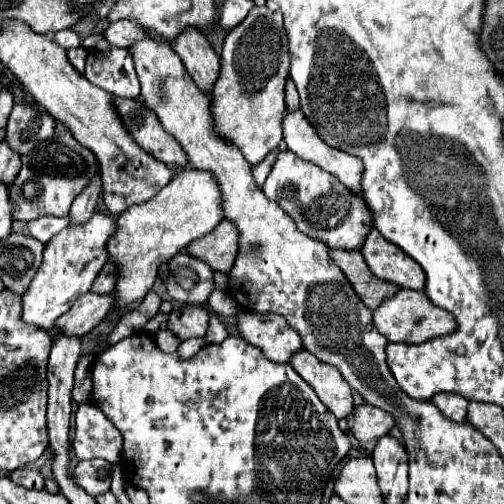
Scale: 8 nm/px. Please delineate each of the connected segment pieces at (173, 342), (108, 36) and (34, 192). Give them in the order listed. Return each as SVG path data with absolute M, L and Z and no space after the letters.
M158 330L156 336L154 336L154 340L156 340L156 346L158 346L162 352L176 352L178 346L182 344L180 338L172 336L172 332L168 332L168 330Z
M118 20L112 22L106 30L104 30L104 40L112 46L120 46L120 48L128 48L134 40L144 38L148 32L144 28L140 28L140 24L132 24L132 20Z
M58 124L54 138L36 144L32 152L22 156L22 168L10 188L10 196L18 204L14 218L30 222L40 216L68 216L74 198L82 192L96 170L96 156L88 148L78 144L72 132L64 128L64 124Z

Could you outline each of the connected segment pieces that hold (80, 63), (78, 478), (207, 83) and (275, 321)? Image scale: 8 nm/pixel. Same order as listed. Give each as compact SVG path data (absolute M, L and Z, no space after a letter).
M82 46L70 48L68 58L70 58L70 64L82 74L84 72L84 62L86 62L86 48L82 48Z
M80 460L72 472L72 478L90 496L98 496L110 490L110 472L112 466L106 460Z
M188 28L174 40L172 48L184 60L184 66L196 86L204 94L208 94L214 88L222 66L218 54L214 52L206 36L200 30L196 32L196 28Z
M242 310L238 314L238 330L244 340L256 344L268 360L276 360L278 364L290 364L292 356L304 350L300 334L280 314Z

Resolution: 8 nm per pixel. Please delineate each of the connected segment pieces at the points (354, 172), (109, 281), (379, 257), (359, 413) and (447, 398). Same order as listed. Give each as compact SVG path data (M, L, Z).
M286 110L282 128L284 128L284 142L288 144L288 150L292 150L298 158L308 160L308 162L312 162L312 164L324 168L326 172L330 172L332 176L336 176L350 192L354 192L356 196L360 196L360 176L364 174L364 168L362 168L360 160L356 160L356 156L346 154L346 152L340 152L340 150L330 148L328 144L324 144L324 142L316 136L314 128L308 124L308 120L304 118L304 114L302 114L300 110L296 110L296 112Z
M106 262L104 268L102 268L102 272L98 274L98 278L96 278L94 284L92 284L92 292L96 292L96 294L114 292L116 280L118 280L118 268L116 268L116 264Z
M372 228L372 232L368 234L362 246L362 254L372 274L378 276L380 280L398 284L402 288L424 290L426 284L424 270L398 246L384 240L380 232L376 232L376 228Z
M360 404L354 408L350 432L354 432L354 436L360 442L370 442L388 434L394 426L396 426L396 418L390 416L388 412L370 404Z
M440 392L440 396L434 396L434 398L432 398L432 404L436 404L436 406L440 408L440 412L442 412L444 416L448 416L450 420L456 420L456 422L464 422L464 420L466 420L468 400L466 400L464 396Z

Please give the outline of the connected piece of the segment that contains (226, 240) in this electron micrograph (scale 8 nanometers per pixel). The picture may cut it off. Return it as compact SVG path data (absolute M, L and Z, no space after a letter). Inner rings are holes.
M222 220L210 234L188 244L186 252L204 260L212 270L230 272L238 252L240 232L230 220Z

